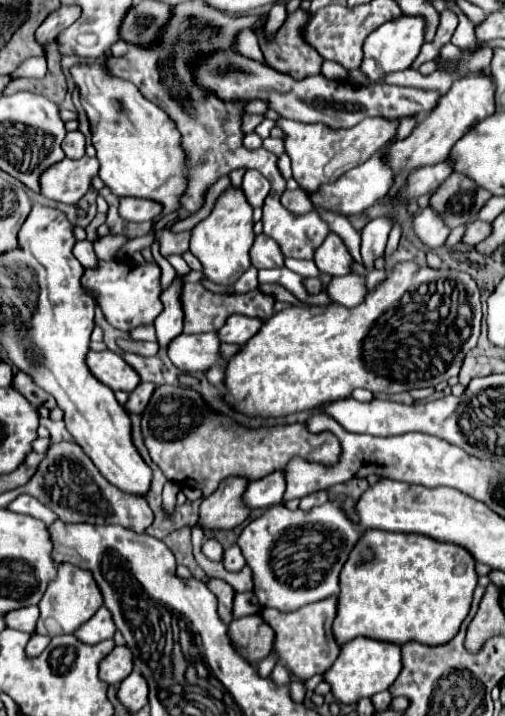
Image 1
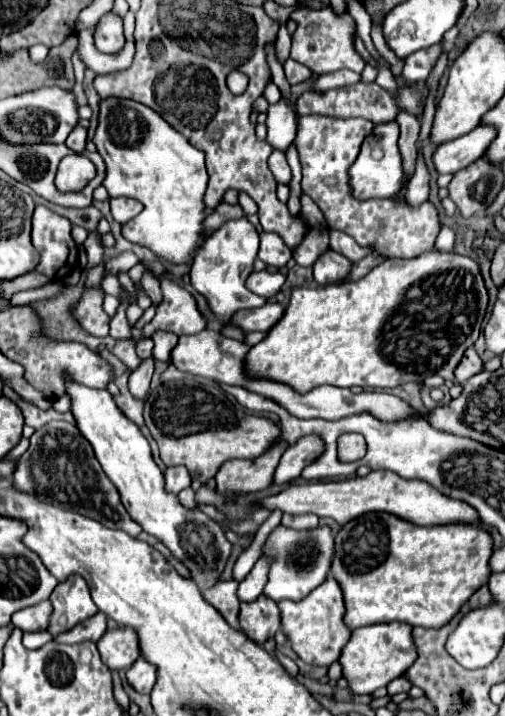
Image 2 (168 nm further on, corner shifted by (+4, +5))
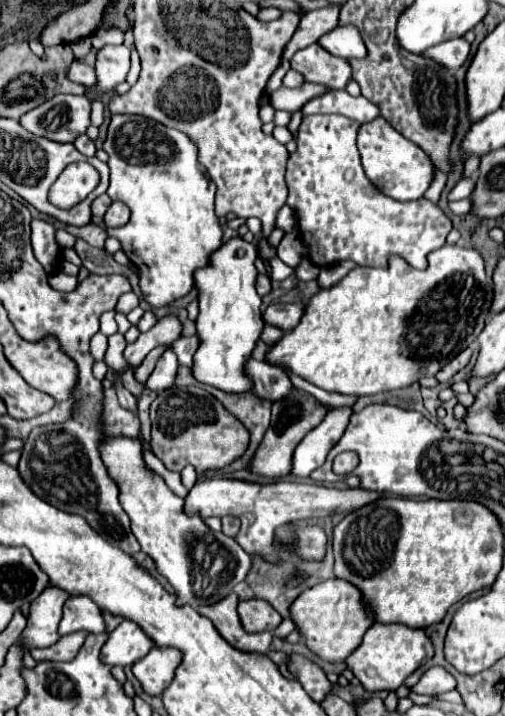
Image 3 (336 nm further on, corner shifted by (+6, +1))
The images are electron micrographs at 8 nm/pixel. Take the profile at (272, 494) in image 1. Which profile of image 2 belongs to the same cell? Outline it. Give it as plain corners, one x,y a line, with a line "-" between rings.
310,435
310,437
302,437
298,439
296,445
288,447
274,471
274,485
286,485
292,479
300,477
302,469
308,465
308,461
314,461
324,449
324,443

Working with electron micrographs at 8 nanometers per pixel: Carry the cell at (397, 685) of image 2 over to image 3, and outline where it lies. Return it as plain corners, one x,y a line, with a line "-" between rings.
430,667
420,681
412,687
414,693
420,695
434,695
434,693
446,693
456,689
456,679
444,669
444,667

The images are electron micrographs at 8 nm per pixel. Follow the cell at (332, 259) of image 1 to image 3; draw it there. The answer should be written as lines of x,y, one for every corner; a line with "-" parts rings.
296,231
284,235
282,241
280,241
280,245
276,247
276,255
278,255
286,265
290,265
290,267
296,267
306,253
308,253
308,249
304,249
304,243
300,241
300,237
298,237

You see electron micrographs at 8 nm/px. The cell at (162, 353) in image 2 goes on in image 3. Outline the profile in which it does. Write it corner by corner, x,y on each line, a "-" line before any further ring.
168,349
168,351
160,357
160,361
158,361
156,369
152,371
152,375
148,377
146,389
154,391
154,393
162,393
162,391
166,391
166,389
170,389
170,387
174,385
176,375
178,375
178,359
176,359
176,355

